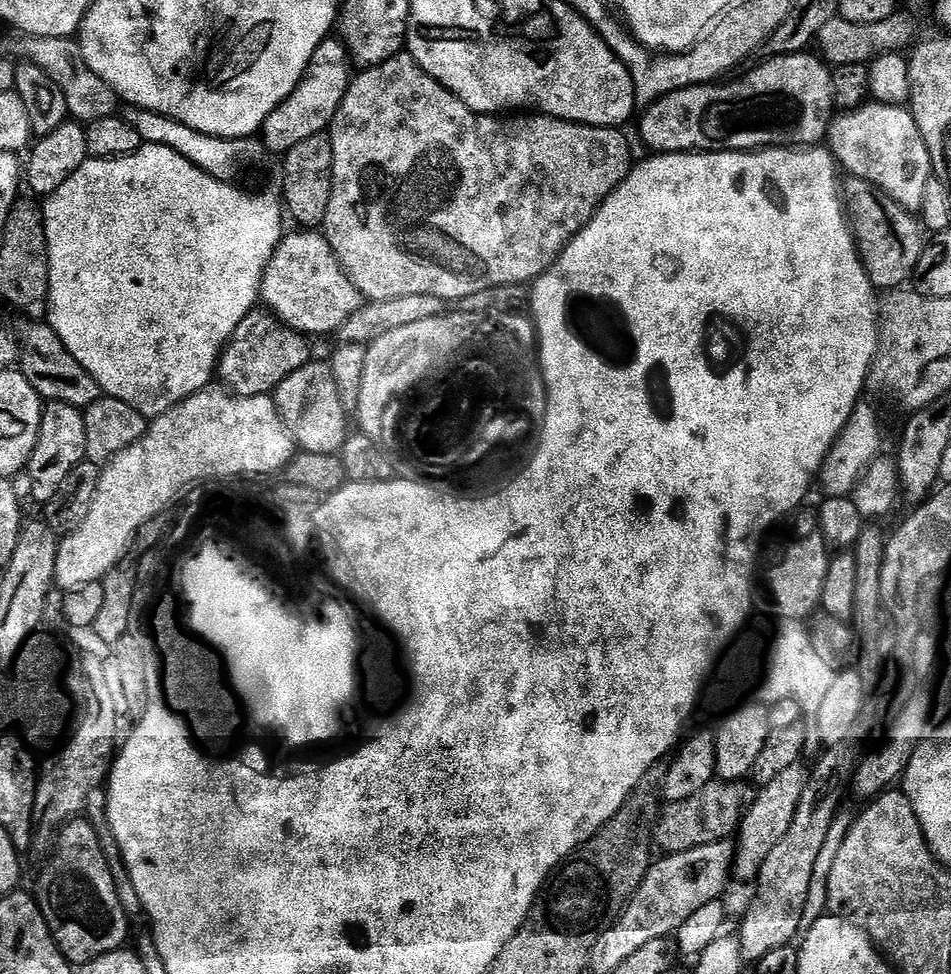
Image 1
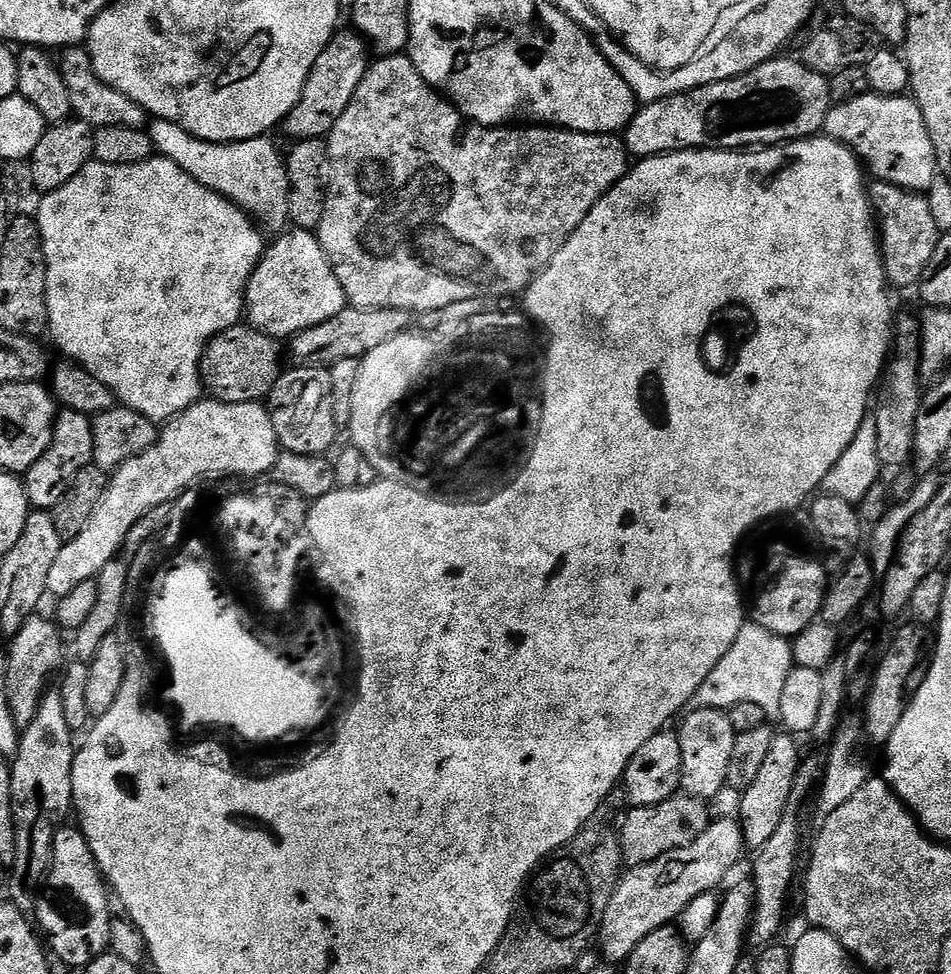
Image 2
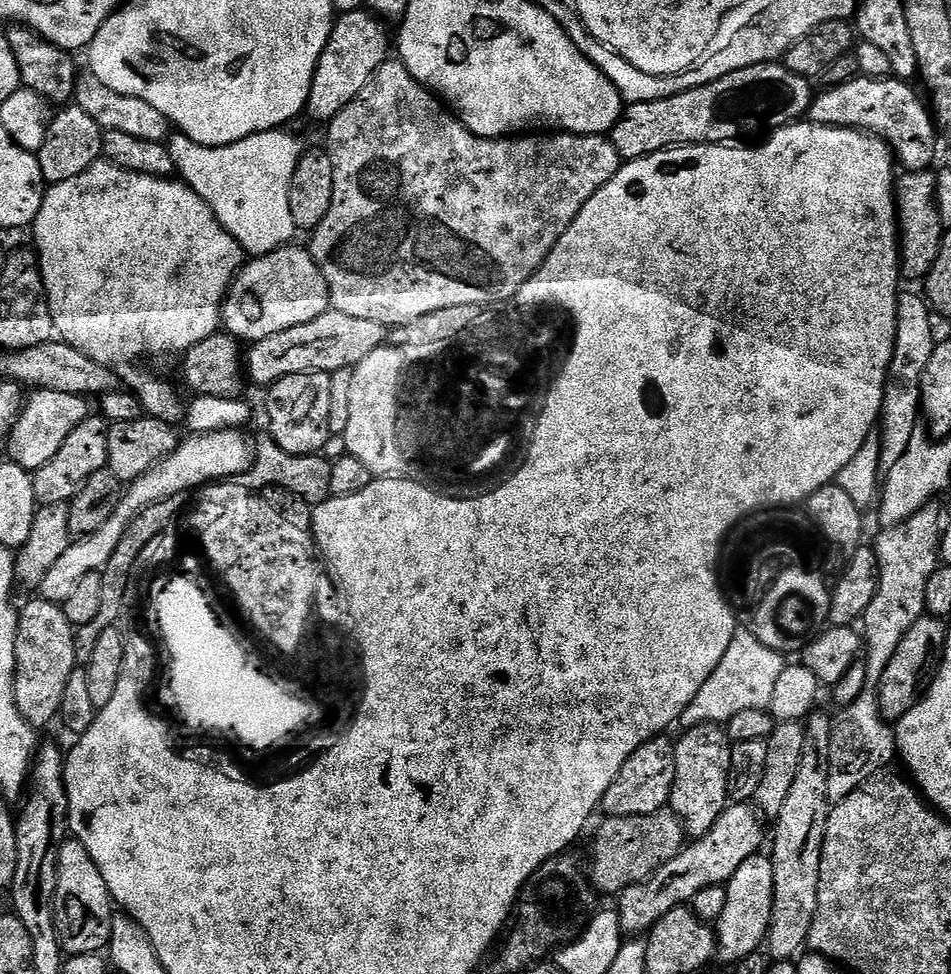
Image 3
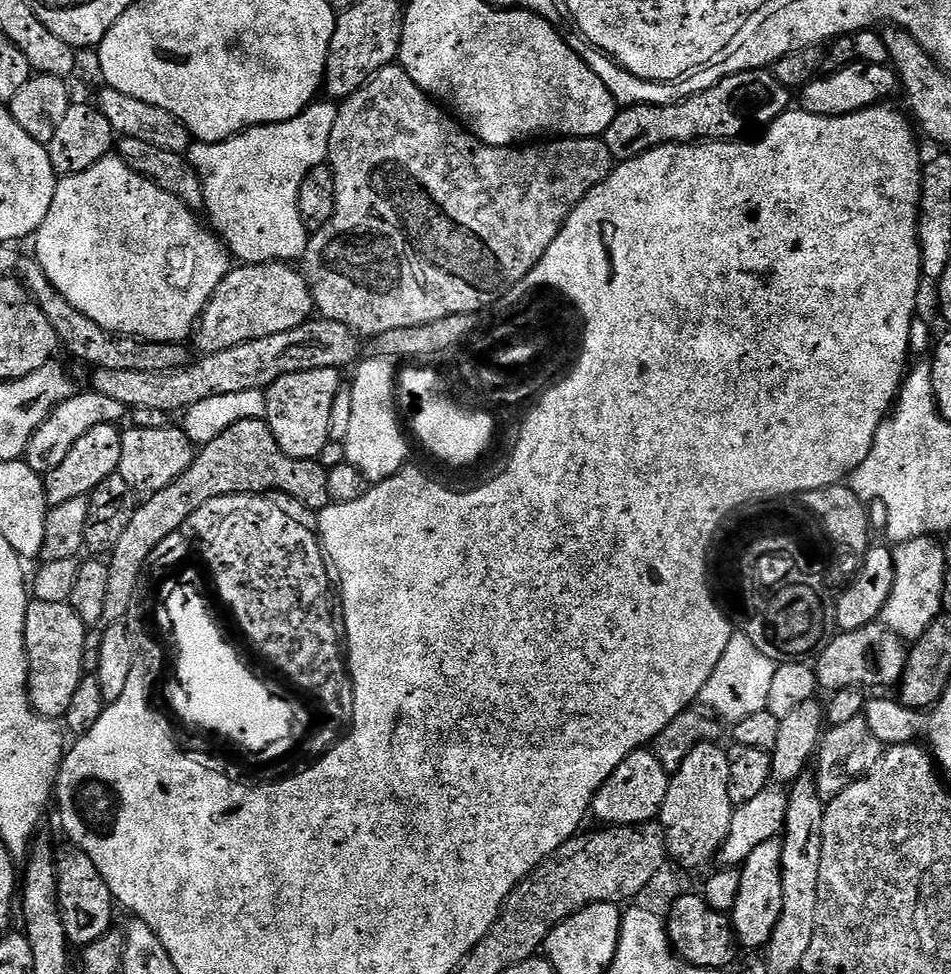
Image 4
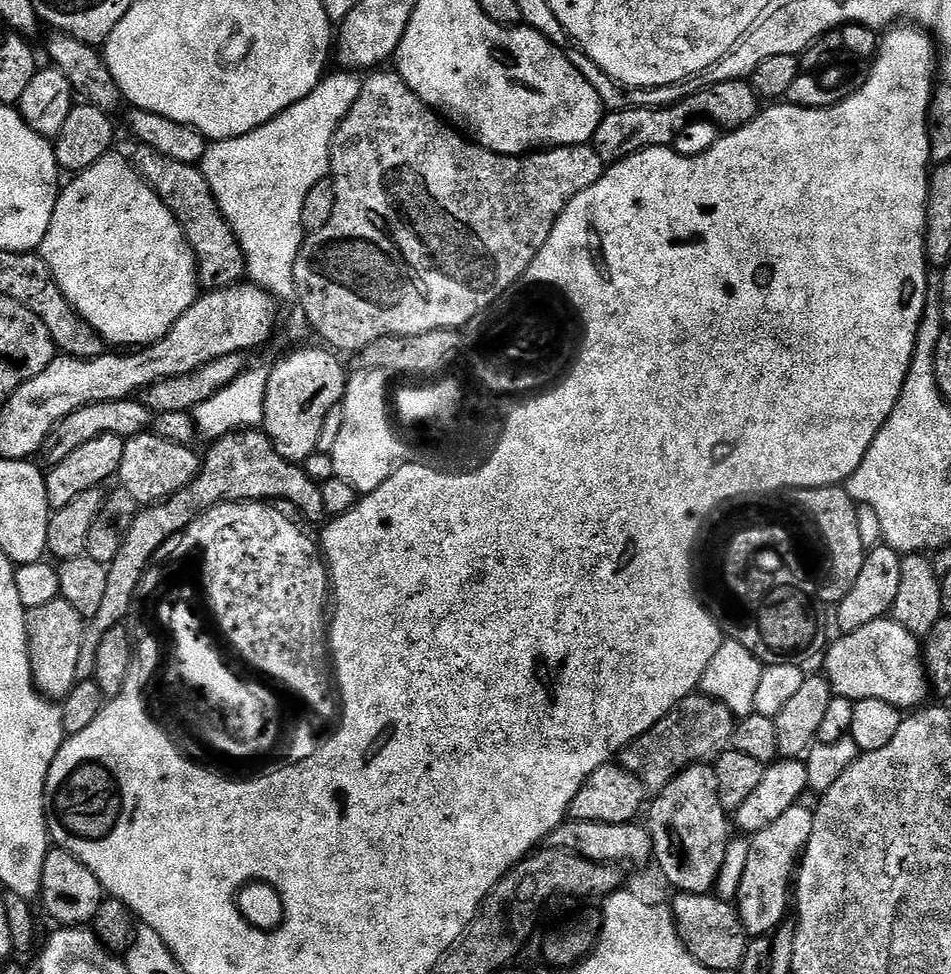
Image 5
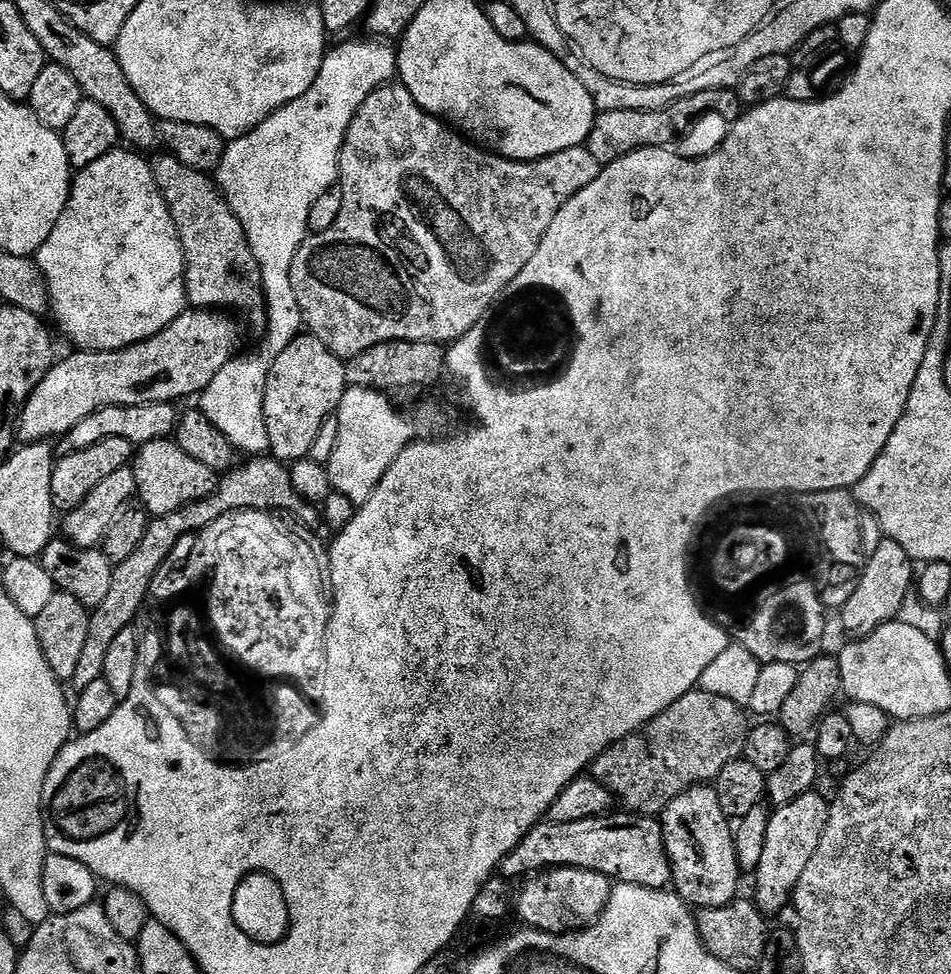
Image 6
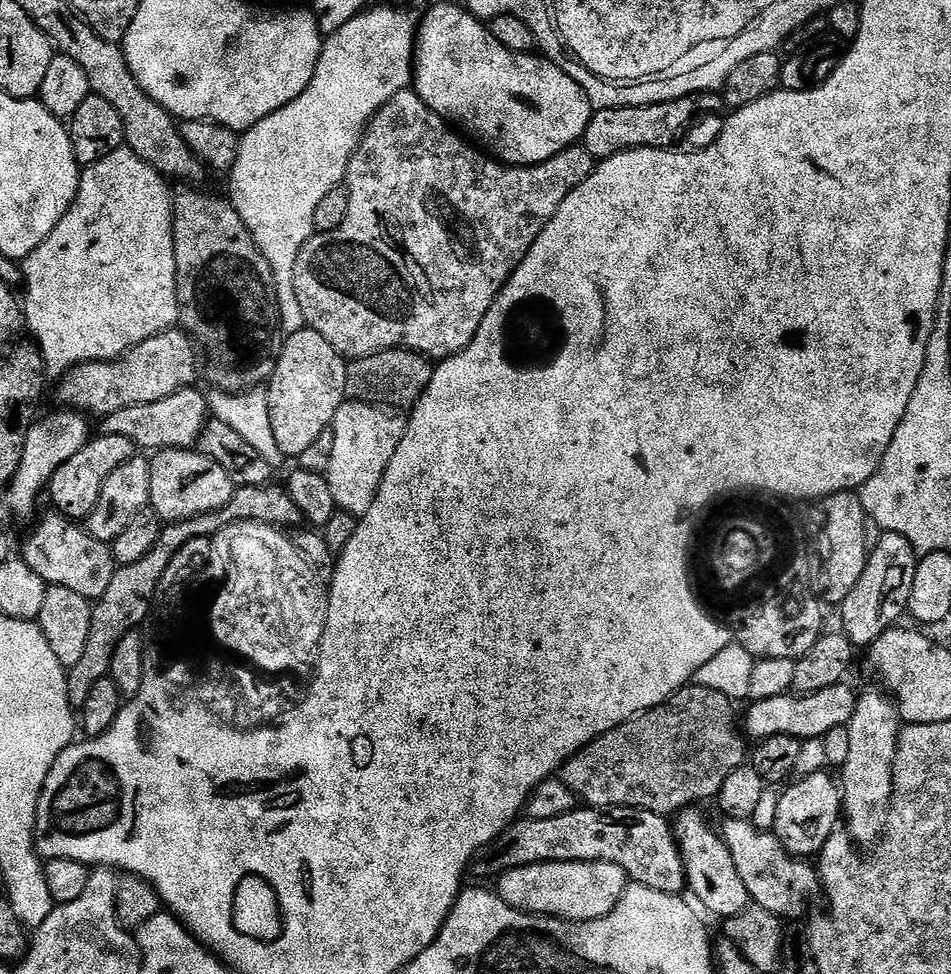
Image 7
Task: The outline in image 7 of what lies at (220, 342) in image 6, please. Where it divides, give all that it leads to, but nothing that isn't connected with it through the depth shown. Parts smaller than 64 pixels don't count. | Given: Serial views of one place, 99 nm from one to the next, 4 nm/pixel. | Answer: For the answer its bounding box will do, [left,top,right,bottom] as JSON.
[56,330,198,418]

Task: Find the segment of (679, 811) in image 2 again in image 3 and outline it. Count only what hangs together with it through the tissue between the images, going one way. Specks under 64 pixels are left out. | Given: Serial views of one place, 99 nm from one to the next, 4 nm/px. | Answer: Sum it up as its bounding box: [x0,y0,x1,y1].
[586,810,686,893]

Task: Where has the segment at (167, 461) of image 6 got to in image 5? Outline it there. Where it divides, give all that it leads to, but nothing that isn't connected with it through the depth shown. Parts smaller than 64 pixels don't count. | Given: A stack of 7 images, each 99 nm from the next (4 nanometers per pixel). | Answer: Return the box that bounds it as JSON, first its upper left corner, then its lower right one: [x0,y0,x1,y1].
[118,430,202,506]

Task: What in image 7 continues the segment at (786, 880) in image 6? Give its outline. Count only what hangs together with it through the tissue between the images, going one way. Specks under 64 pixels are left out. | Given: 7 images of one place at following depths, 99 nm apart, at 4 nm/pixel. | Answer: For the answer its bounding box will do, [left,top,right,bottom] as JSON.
[774,772,842,857]

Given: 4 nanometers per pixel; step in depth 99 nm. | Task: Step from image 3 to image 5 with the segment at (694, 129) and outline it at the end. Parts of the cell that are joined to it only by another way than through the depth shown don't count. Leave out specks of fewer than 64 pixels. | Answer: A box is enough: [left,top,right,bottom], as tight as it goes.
[590,78,762,166]

